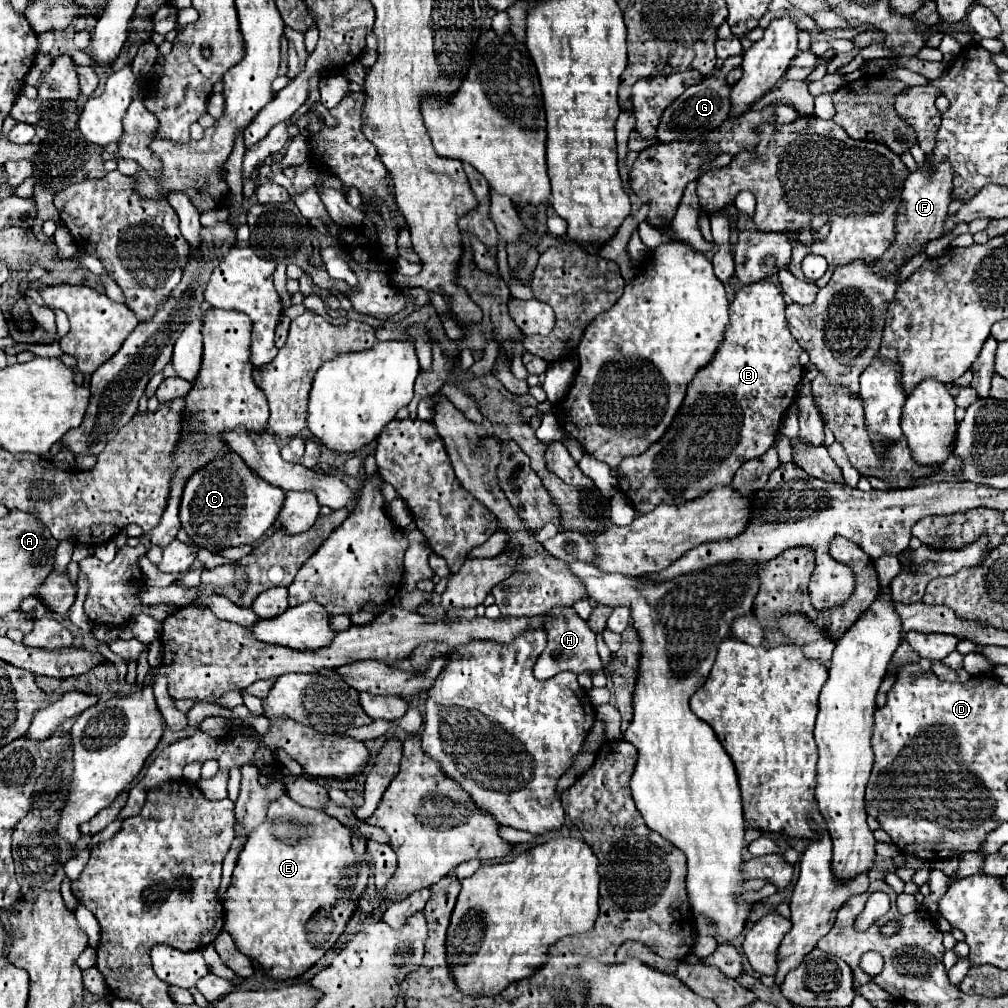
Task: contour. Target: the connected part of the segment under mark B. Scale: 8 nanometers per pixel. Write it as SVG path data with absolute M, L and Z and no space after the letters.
M760 280L736 292L726 338L712 362L690 382L672 426L656 446L620 466L620 490L638 514L658 504L684 504L716 484L730 484L744 462L760 458L774 444L804 372L798 362L802 348L788 330L784 308L782 292L772 282Z

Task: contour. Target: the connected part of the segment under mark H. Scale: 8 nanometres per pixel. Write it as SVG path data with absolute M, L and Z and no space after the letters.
M558 606L558 608L550 610L546 616L546 622L544 622L544 630L548 634L548 646L534 666L534 676L538 680L548 680L564 670L574 672L574 674L582 674L582 672L590 674L590 672L602 670L602 662L600 662L600 656L596 650L596 634L576 614L574 608Z

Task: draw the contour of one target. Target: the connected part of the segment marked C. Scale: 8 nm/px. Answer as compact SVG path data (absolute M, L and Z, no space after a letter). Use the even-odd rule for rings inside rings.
M226 454L224 458L208 462L188 478L184 490L180 502L182 528L192 542L210 552L228 546L256 544L272 528L284 502L284 492L256 476L238 454Z

